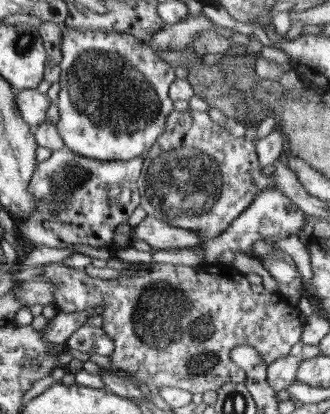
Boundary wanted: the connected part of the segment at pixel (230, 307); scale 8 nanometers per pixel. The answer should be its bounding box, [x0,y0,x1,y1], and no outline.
[36,261,306,394]

